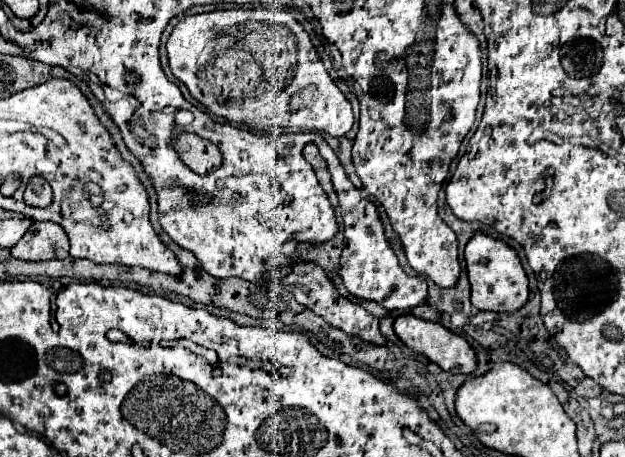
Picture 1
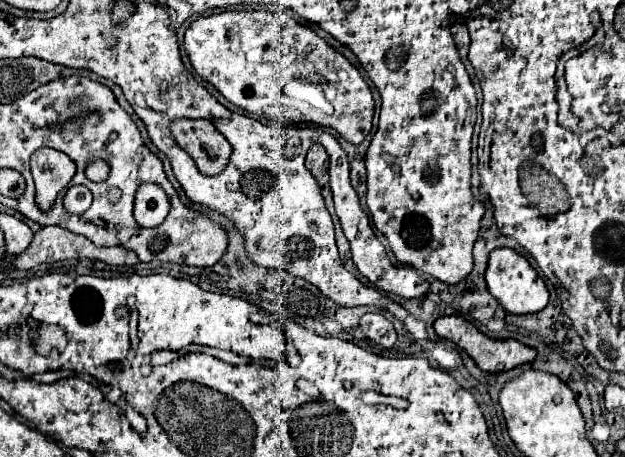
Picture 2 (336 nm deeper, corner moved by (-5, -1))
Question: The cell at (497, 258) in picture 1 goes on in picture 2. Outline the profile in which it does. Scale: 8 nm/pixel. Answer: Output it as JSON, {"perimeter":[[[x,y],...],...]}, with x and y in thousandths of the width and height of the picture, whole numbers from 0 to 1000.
{"perimeter":[[[789,545],[782,554],[782,575],[779,575],[779,593],[776,593],[776,615],[779,615],[779,632],[782,641],[798,659],[798,667],[811,681],[811,685],[824,685],[824,689],[843,689],[843,685],[859,685],[866,681],[875,659],[878,659],[878,637],[869,619],[869,611],[859,602],[859,593],[846,580],[846,571],[830,558],[821,545]]]}

